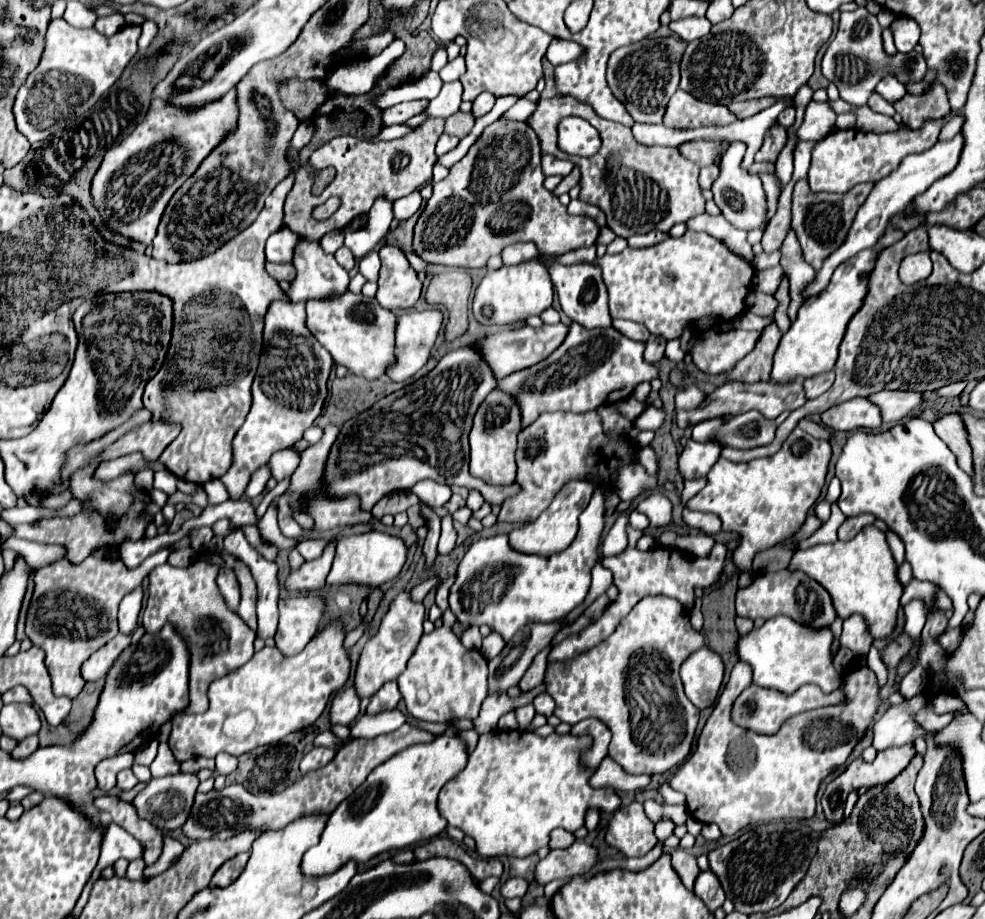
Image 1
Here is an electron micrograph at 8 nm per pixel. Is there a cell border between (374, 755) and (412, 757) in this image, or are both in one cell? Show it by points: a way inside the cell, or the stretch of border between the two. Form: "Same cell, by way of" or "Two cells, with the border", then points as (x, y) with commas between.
Two cells, with the border (356, 790), (378, 765), (381, 765), (390, 757), (396, 755), (396, 753), (400, 753), (400, 751), (416, 743), (432, 741), (435, 736)

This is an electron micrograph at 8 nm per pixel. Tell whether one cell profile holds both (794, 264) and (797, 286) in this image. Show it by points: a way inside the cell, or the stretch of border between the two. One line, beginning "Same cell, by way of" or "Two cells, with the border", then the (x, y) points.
Same cell, by way of (797, 275)

